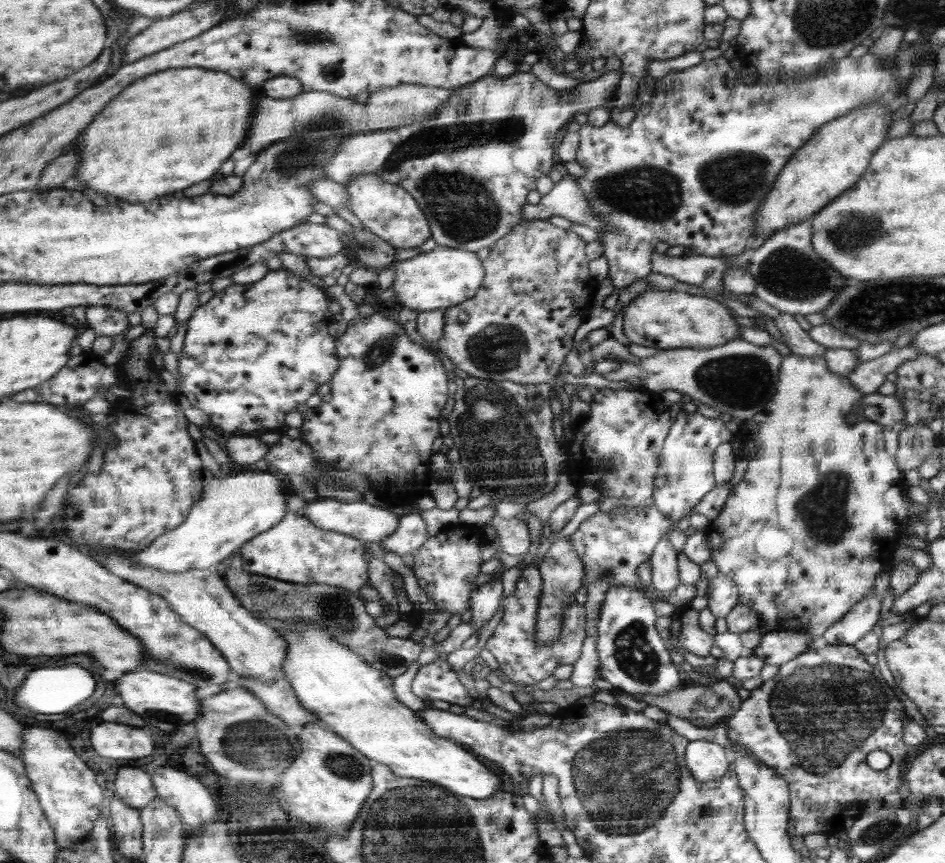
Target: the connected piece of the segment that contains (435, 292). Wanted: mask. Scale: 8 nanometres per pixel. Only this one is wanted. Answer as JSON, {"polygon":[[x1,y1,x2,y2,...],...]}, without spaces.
{"polygon":[[438,246,430,252,396,261,392,268,395,275,390,286,395,293,394,300,402,307,417,311,435,311,462,304,480,291,484,281,483,262,474,252,463,248]]}

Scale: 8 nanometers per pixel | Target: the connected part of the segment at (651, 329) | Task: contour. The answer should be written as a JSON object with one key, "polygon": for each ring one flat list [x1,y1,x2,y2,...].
{"polygon":[[648,290,634,298,624,309,624,333,630,343,658,350,692,348,705,350,724,346,740,338,740,326,732,312,708,296,681,290]]}

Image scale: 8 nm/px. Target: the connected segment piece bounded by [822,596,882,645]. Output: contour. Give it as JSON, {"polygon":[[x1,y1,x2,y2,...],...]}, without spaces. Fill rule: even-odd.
{"polygon":[[881,596,864,598,856,604,839,622,824,631,822,643,828,645,854,645,865,634,870,635,880,617,882,610]]}

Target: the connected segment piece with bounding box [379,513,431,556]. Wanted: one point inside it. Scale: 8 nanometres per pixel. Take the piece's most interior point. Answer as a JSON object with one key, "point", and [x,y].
{"point":[411,534]}

